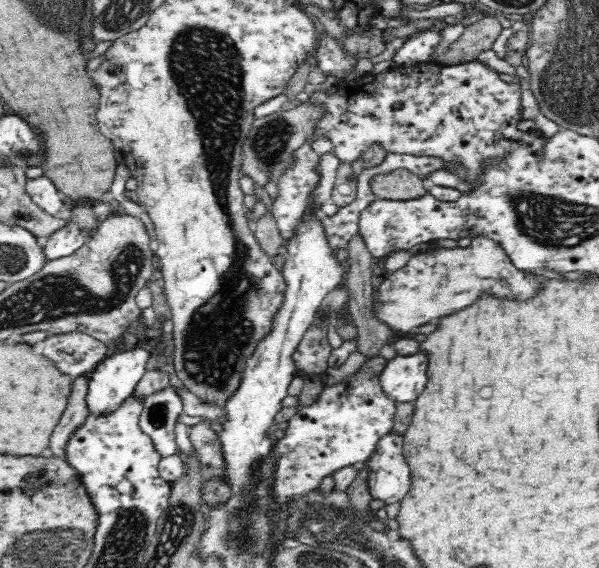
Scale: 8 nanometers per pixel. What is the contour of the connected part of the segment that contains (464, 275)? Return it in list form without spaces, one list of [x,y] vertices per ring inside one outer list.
[[[488,237],[473,238],[467,248],[433,246],[426,253],[412,255],[406,265],[394,273],[386,274],[378,292],[373,292],[376,317],[386,323],[393,332],[410,333],[425,324],[438,321],[438,318],[442,316],[450,316],[454,312],[465,310],[466,306],[476,304],[476,301],[484,296],[494,296],[494,298],[510,301],[532,300],[538,296],[546,281],[543,277],[516,268],[512,261],[508,260],[508,255],[504,254],[504,249]]]

